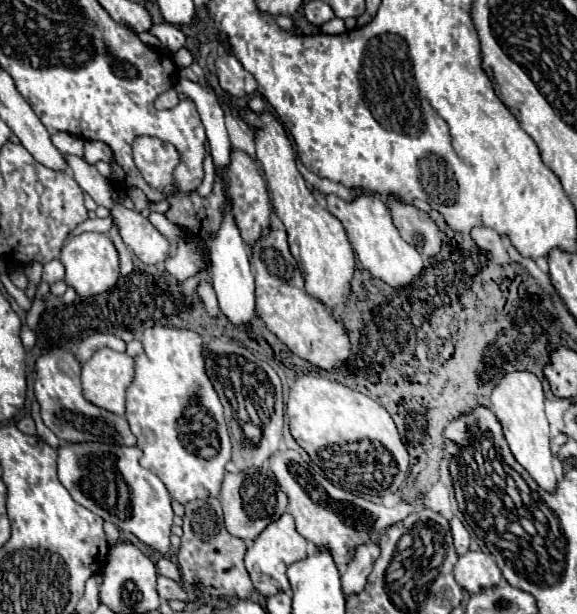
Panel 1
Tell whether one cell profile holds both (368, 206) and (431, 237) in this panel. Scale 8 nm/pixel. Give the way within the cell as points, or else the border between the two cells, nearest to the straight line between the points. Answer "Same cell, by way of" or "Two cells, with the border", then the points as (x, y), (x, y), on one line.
Two cells, with the border (384, 199), (391, 211), (394, 225), (398, 228), (402, 239), (412, 245), (412, 247), (415, 247), (427, 261)

